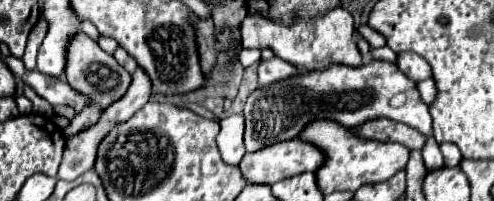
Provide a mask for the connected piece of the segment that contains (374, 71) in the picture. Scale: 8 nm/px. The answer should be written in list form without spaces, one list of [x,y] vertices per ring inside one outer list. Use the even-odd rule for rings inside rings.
[[[372,61],[362,67],[330,65],[326,71],[306,71],[298,77],[260,87],[248,97],[244,105],[244,117],[244,145],[248,153],[298,137],[298,133],[310,123],[310,119],[326,117],[336,119],[346,127],[358,127],[366,121],[388,117],[392,121],[400,121],[414,127],[422,135],[428,135],[428,143],[422,149],[423,161],[428,170],[435,171],[444,165],[439,146],[432,139],[432,117],[428,105],[418,97],[416,85],[406,75],[402,75],[396,65],[386,61]],[[396,95],[404,95],[404,103],[398,107],[392,105],[392,99]]]

